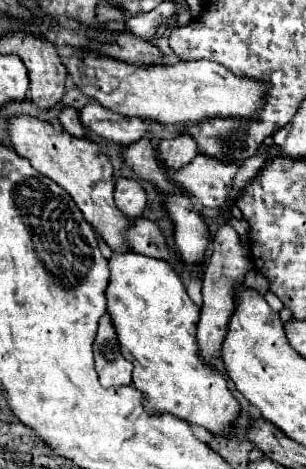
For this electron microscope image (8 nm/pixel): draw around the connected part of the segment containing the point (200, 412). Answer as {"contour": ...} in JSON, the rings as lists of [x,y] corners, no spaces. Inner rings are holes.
{"contour":[[[127,251],[127,253],[113,253],[113,257],[109,259],[109,271],[111,271],[111,277],[109,277],[109,285],[107,285],[107,291],[105,291],[105,297],[107,297],[107,313],[113,321],[113,327],[115,327],[115,333],[117,333],[117,341],[119,341],[119,347],[121,347],[121,353],[125,359],[131,359],[135,369],[133,369],[133,385],[143,391],[143,395],[147,397],[147,411],[149,413],[171,413],[171,415],[177,415],[189,423],[195,423],[195,425],[201,425],[205,427],[207,431],[211,433],[219,433],[219,435],[227,435],[231,431],[231,423],[233,419],[237,417],[239,413],[239,403],[235,401],[235,397],[229,393],[227,389],[227,383],[225,379],[209,365],[205,365],[199,355],[197,355],[197,341],[195,341],[195,331],[197,331],[197,321],[199,321],[199,307],[189,299],[187,291],[185,291],[185,285],[181,281],[181,277],[177,275],[177,271],[173,269],[173,265],[169,261],[163,261],[163,259],[153,259],[153,257],[147,257],[147,255],[141,255],[141,253],[135,253],[135,251]]]}

